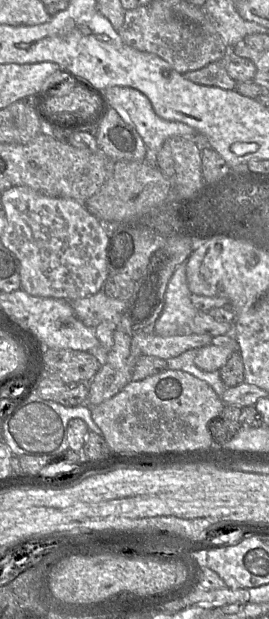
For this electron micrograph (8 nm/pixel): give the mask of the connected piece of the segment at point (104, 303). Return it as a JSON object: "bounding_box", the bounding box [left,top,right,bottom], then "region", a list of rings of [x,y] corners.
{"bounding_box":[69,290,127,328],"region":[[[103,290],[98,293],[69,301],[78,319],[87,327],[96,328],[102,322],[119,325],[127,301],[108,297]]]}

